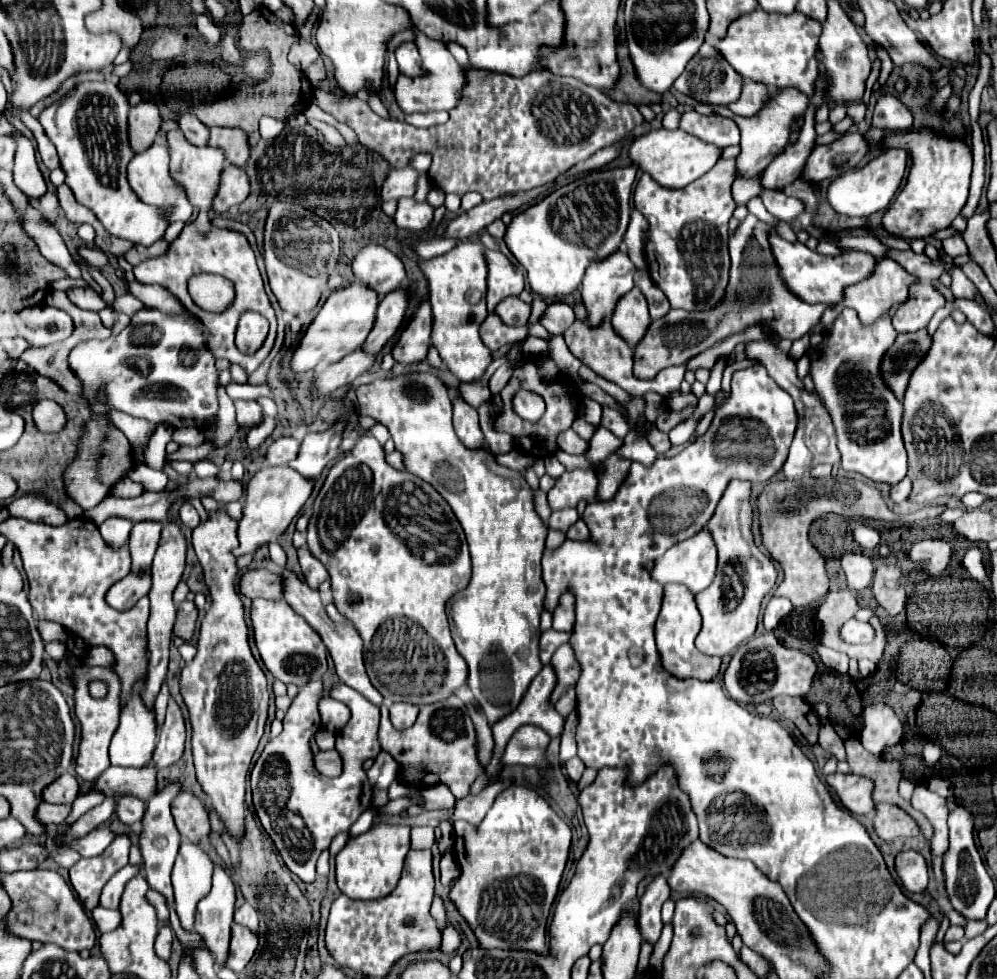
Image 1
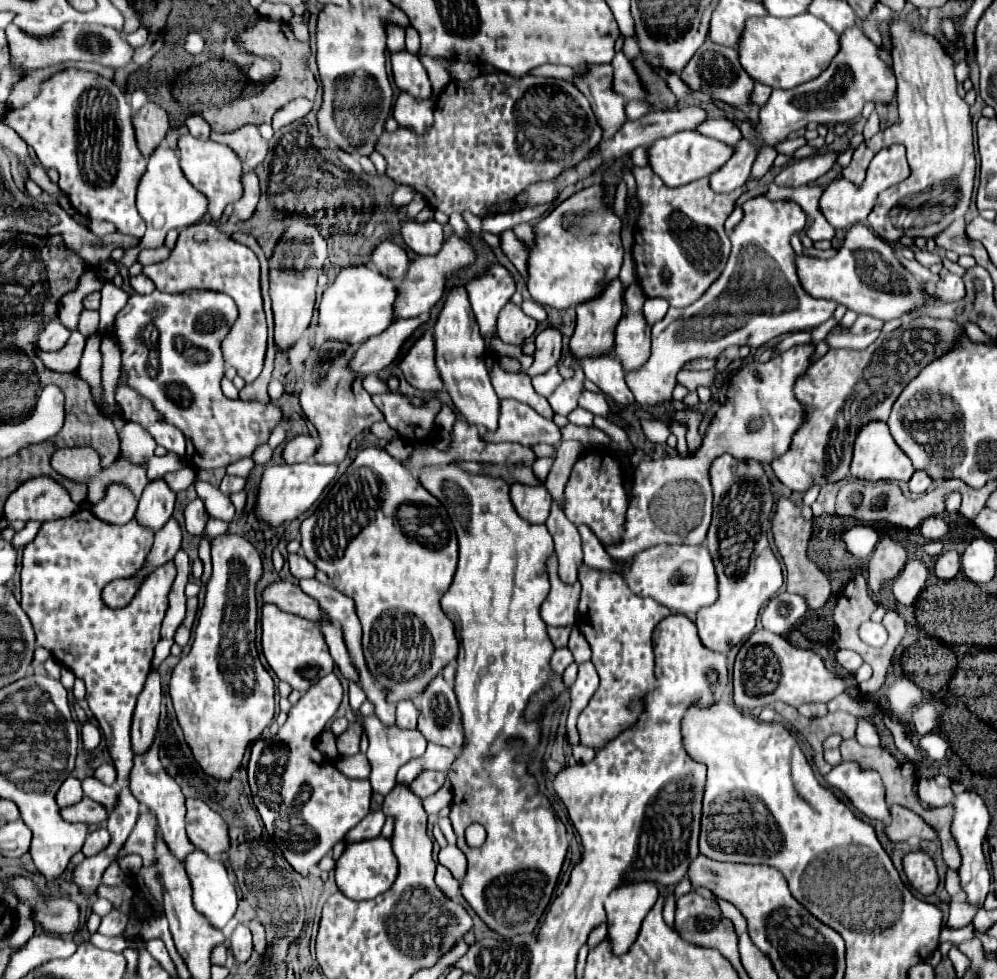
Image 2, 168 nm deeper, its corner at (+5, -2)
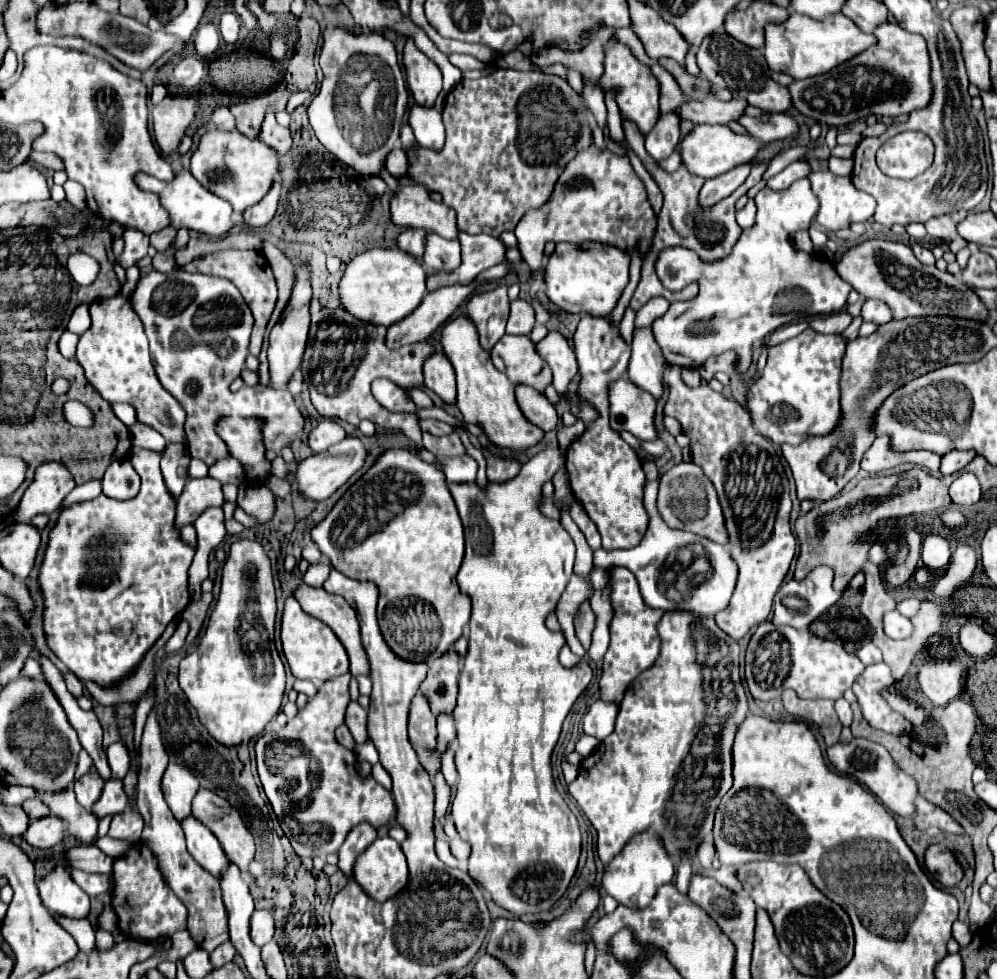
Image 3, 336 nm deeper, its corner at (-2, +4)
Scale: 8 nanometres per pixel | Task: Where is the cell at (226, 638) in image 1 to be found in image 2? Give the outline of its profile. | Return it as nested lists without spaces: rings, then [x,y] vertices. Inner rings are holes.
[[[224,533],[210,541],[212,577],[206,585],[204,607],[194,631],[194,643],[186,657],[178,661],[170,679],[170,697],[186,743],[196,765],[218,781],[228,781],[240,769],[246,747],[270,725],[274,717],[274,681],[262,667],[256,651],[256,583],[262,575],[262,561],[256,547],[236,533]]]

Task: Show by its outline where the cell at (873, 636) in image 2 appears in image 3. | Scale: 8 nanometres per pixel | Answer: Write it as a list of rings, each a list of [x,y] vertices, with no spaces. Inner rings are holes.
[[[889,611],[883,619],[883,625],[885,625],[885,633],[893,639],[905,639],[913,633],[913,623],[903,617],[899,611]]]

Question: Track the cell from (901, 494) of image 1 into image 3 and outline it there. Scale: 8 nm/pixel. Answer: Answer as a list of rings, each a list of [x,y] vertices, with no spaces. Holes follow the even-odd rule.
[[[949,451],[943,455],[941,461],[941,473],[943,475],[953,475],[955,471],[963,469],[967,463],[971,463],[971,459],[975,457],[975,451]]]

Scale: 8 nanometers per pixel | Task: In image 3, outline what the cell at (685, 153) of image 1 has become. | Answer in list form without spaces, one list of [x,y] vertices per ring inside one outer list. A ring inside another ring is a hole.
[[[697,125],[681,143],[681,157],[685,167],[703,179],[723,175],[739,165],[749,165],[765,145],[747,133],[733,133],[727,125]]]

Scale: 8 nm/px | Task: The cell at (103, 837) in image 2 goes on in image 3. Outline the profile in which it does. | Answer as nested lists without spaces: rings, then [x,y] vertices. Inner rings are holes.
[[[127,809],[127,811],[113,817],[109,835],[115,839],[125,839],[129,843],[139,843],[141,841],[141,829],[143,829],[143,817],[137,811]]]

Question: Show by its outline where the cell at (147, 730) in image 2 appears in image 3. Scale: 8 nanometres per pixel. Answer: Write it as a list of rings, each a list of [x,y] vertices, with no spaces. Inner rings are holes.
[[[153,711],[149,713],[147,723],[145,723],[145,731],[143,731],[143,739],[141,739],[141,761],[139,763],[141,763],[141,769],[139,769],[137,811],[145,819],[145,829],[143,829],[143,839],[141,841],[147,843],[147,847],[151,847],[151,851],[159,859],[159,867],[161,867],[161,873],[163,873],[167,885],[175,891],[175,895],[187,907],[187,911],[189,911],[187,929],[189,929],[191,937],[205,951],[213,951],[217,945],[221,945],[229,939],[227,911],[223,907],[219,881],[215,877],[211,877],[209,871],[203,871],[203,867],[199,867],[199,863],[195,863],[195,859],[189,855],[189,851],[185,847],[183,829],[181,829],[179,821],[175,819],[175,815],[171,813],[171,809],[169,809],[169,805],[163,797],[161,777],[163,777],[163,771],[167,769],[167,751],[161,743],[161,729],[159,729],[159,723],[157,723]]]

